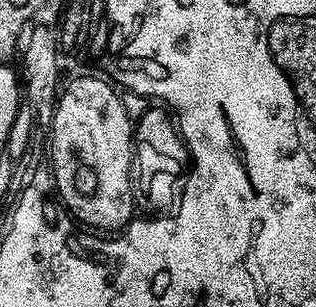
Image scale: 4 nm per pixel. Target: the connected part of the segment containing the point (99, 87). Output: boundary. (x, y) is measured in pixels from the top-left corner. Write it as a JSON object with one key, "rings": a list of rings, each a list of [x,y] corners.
{"rings":[[[100,75],[75,76],[66,91],[59,94],[50,125],[48,160],[57,196],[61,204],[70,208],[75,221],[99,231],[121,231],[135,216],[134,205],[136,209],[136,189],[132,184],[132,117],[130,121],[125,103],[118,98],[119,90],[103,79]]]}

